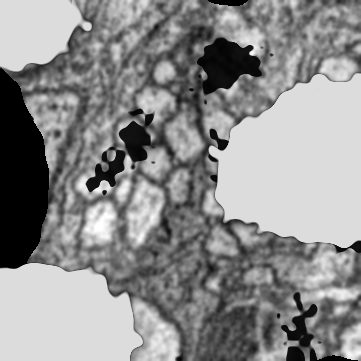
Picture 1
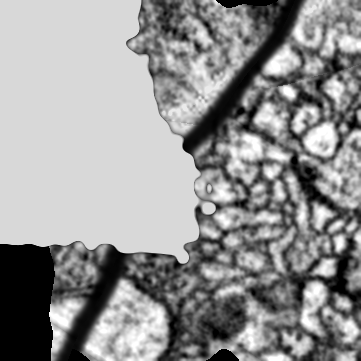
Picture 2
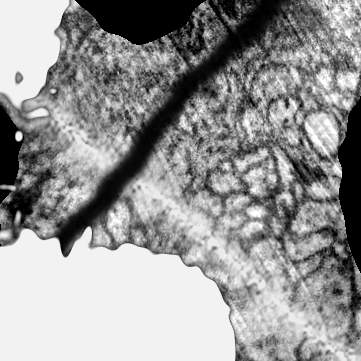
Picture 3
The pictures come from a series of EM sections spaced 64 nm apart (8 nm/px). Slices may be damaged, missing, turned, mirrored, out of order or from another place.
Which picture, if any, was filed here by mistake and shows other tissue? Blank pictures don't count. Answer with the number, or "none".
none

